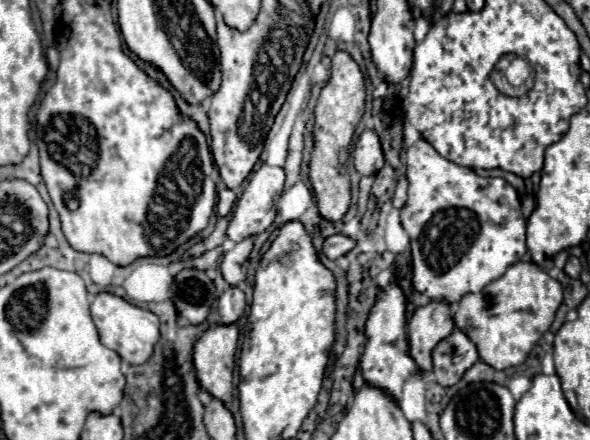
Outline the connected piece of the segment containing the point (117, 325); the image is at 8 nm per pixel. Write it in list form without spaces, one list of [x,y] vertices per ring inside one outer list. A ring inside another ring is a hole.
[[[98,292],[92,298],[92,320],[100,332],[102,342],[120,354],[120,358],[128,364],[144,364],[152,356],[152,348],[158,340],[158,316],[150,310],[142,310],[124,298],[110,294],[110,292]]]

